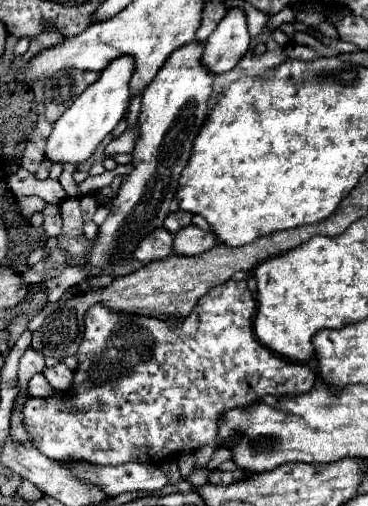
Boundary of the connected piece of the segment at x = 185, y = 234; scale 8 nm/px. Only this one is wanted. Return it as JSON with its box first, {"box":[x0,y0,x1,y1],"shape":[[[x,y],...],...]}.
{"box":[174,225,216,255],"shape":[[[188,225],[174,235],[174,253],[178,255],[200,255],[216,245],[216,237],[208,231],[202,231],[196,225]]]}

